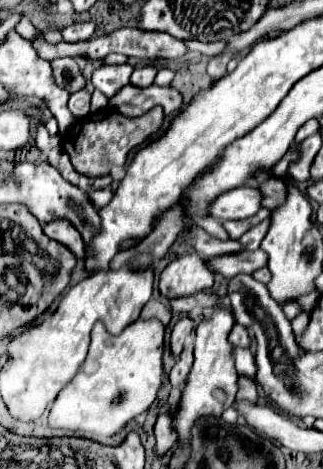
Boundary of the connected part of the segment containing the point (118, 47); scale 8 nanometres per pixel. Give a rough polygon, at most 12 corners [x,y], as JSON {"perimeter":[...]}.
{"perimeter":[[140,27],[82,43],[32,41],[38,57],[100,61],[122,53],[136,61],[178,59],[180,39]]}

